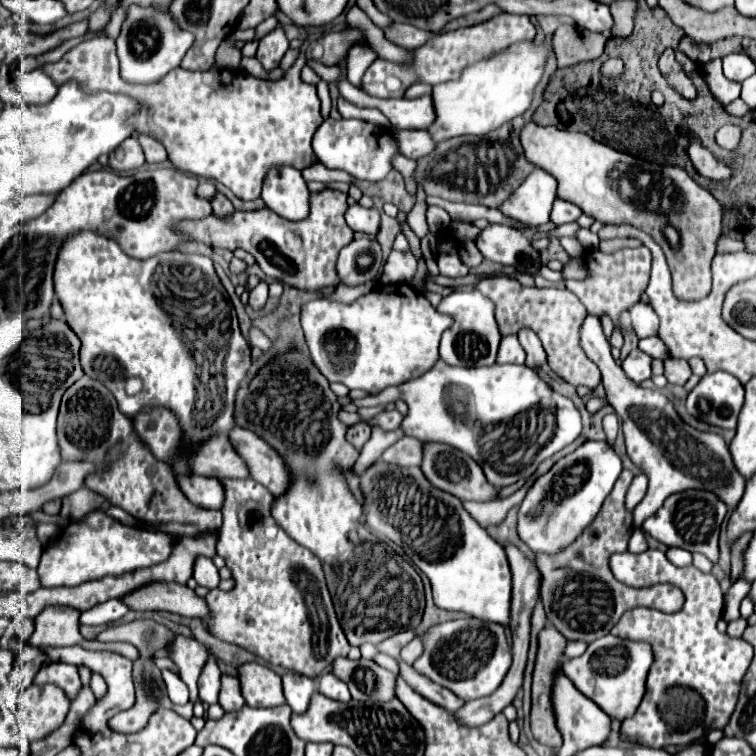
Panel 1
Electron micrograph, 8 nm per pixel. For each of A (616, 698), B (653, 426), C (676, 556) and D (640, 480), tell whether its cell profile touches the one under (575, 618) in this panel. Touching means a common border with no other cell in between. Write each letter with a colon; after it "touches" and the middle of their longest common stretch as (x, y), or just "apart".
A: touches (598, 639)
B: touches (632, 519)
C: apart
D: touches (625, 494)

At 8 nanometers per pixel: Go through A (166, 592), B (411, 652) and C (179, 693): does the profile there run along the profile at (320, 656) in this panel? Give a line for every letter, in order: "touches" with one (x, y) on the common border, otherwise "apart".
A: touches (207, 608)
B: apart
C: apart

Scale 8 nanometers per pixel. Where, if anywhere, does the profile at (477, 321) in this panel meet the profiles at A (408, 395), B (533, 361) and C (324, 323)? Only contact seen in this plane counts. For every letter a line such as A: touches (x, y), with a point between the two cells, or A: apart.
A: touches (465, 366)
B: apart
C: touches (445, 330)

